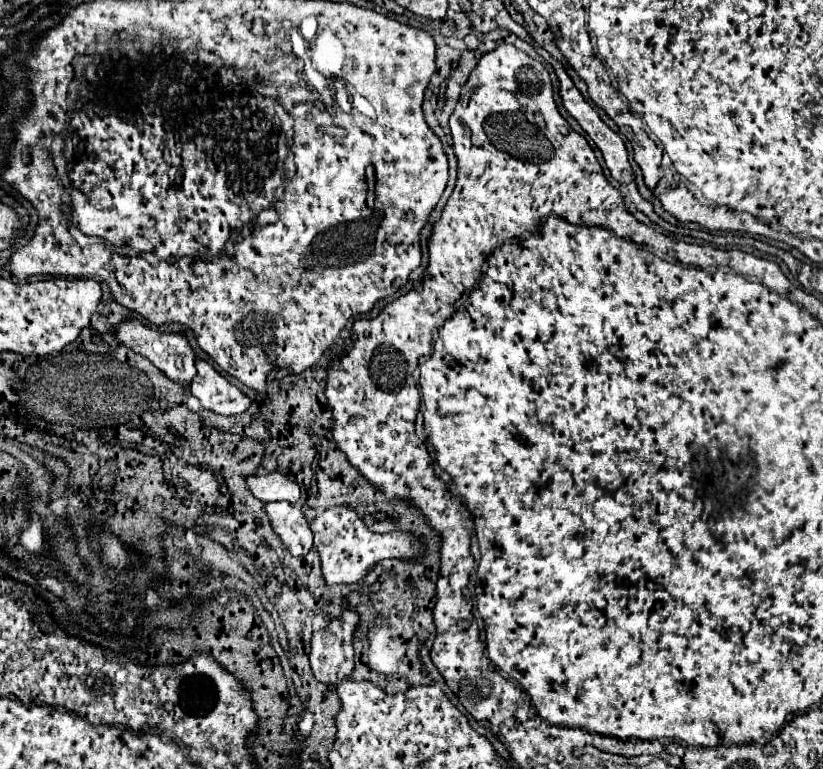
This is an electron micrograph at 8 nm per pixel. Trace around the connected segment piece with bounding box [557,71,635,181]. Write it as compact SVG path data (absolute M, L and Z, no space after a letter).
M563 71L563 75L557 75L557 77L563 77L563 79L559 79L559 83L561 83L559 93L563 95L563 107L567 109L567 113L571 117L575 117L575 121L581 125L581 129L601 149L605 165L611 171L611 177L625 179L625 181L635 179L633 169L627 159L627 149L625 149L625 143L621 141L621 137L601 121L597 111L583 99L583 95L579 93L579 89L575 87L575 83L569 79L569 75L565 71Z

